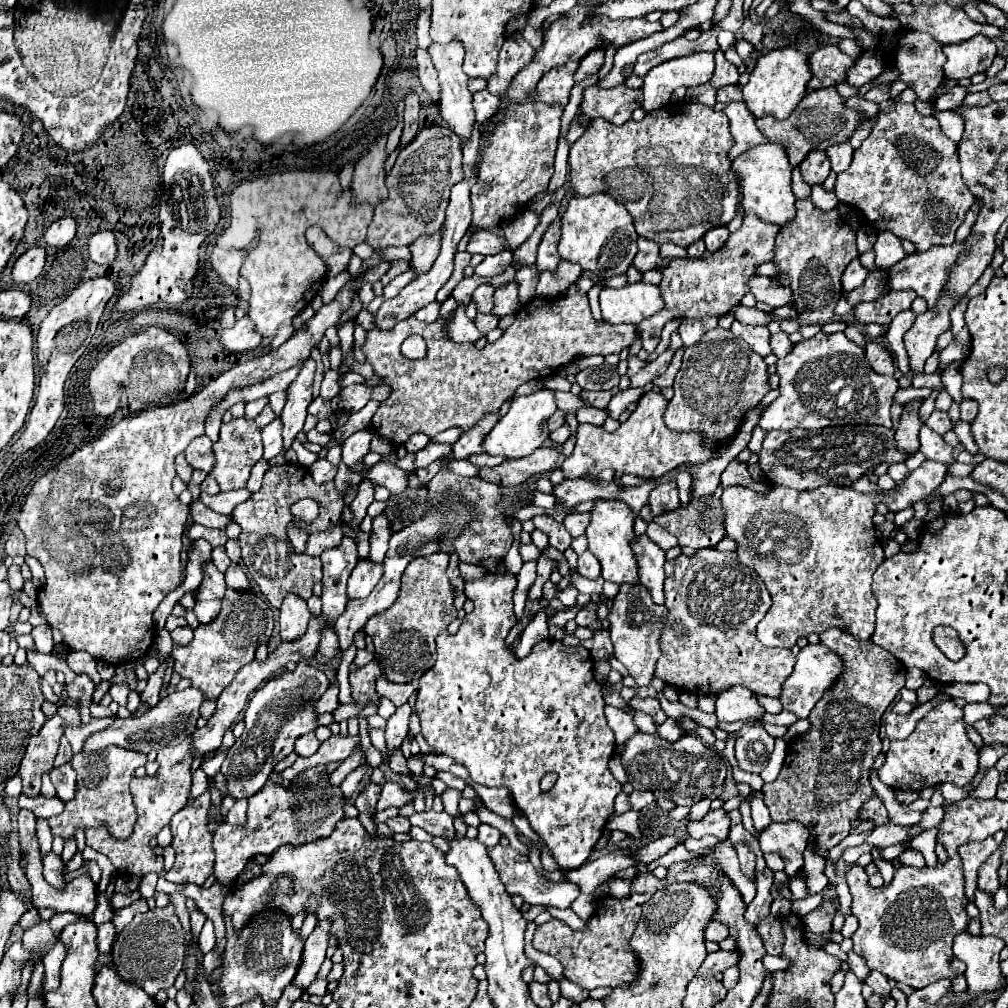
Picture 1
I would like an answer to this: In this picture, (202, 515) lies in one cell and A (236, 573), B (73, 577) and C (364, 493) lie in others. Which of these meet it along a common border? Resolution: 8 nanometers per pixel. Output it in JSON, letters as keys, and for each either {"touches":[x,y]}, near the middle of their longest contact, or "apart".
{"A":"apart","B":{"touches":[187,512]},"C":"apart"}

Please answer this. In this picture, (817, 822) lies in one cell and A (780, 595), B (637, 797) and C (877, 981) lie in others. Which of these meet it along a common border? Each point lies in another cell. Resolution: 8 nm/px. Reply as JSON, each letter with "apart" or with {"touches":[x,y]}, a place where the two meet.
{"A":{"touches":[856,639]},"B":"apart","C":"apart"}

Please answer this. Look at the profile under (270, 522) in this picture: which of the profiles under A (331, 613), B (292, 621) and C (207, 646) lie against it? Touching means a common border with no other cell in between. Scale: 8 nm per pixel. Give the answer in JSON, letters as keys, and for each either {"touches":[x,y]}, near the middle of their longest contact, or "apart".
{"A":{"touches":[322,568]},"B":{"touches":[288,593]},"C":{"touches":[268,601]}}

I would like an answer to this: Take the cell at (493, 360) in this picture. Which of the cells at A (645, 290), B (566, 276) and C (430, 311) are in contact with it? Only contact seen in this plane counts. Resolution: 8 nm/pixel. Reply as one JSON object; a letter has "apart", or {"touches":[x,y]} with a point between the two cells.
{"A":{"touches":[619,324]},"B":{"touches":[555,296]},"C":{"touches":[425,321]}}

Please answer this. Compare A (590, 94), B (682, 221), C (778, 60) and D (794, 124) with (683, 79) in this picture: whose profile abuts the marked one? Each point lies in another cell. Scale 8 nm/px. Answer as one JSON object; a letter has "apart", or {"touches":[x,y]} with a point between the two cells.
{"A":{"touches":[643,96]},"B":{"touches":[658,108]},"C":"apart","D":"apart"}

